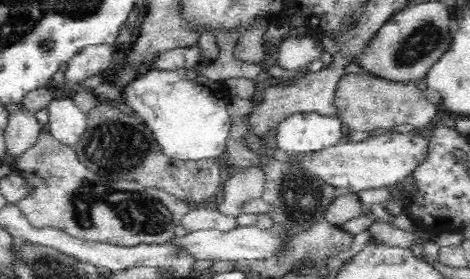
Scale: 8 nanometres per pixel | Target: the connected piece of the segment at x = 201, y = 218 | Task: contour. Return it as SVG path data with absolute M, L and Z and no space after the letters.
M192 208L186 214L181 224L188 232L197 232L197 230L216 229L221 232L229 232L238 227L237 218L221 214L218 210L212 208Z

